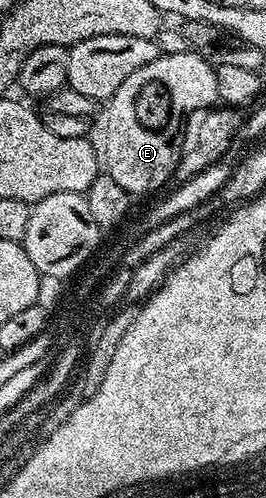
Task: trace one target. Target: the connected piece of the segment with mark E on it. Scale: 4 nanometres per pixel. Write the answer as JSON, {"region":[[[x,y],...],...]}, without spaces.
{"region":[[[187,51],[184,53],[165,53],[163,52],[157,59],[148,63],[146,66],[140,67],[134,74],[130,75],[124,83],[120,85],[116,90],[114,96],[109,100],[108,106],[108,125],[106,127],[106,141],[104,143],[106,147],[106,153],[104,149],[104,167],[109,176],[124,188],[124,190],[131,193],[133,196],[138,197],[150,190],[152,190],[164,177],[167,178],[173,171],[170,165],[173,165],[174,157],[176,157],[176,151],[174,151],[174,143],[168,143],[172,139],[172,135],[176,133],[176,127],[178,127],[178,121],[180,121],[180,115],[186,113],[186,109],[190,109],[190,105],[199,105],[201,109],[209,110],[211,106],[218,101],[218,75],[215,66],[211,64],[209,60],[201,52]]]}

